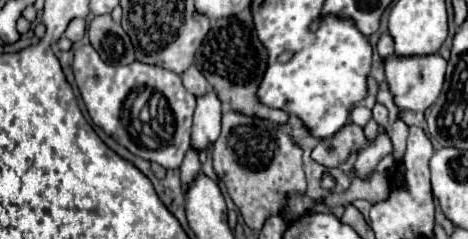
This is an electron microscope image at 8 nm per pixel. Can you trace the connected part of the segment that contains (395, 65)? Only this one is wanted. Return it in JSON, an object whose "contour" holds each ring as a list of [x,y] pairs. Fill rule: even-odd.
{"contour":[[[438,52],[428,54],[428,56],[390,56],[384,60],[384,74],[386,74],[388,88],[394,96],[396,106],[404,112],[406,110],[412,110],[412,112],[428,110],[436,102],[442,90],[444,72],[446,72],[446,60]]]}

